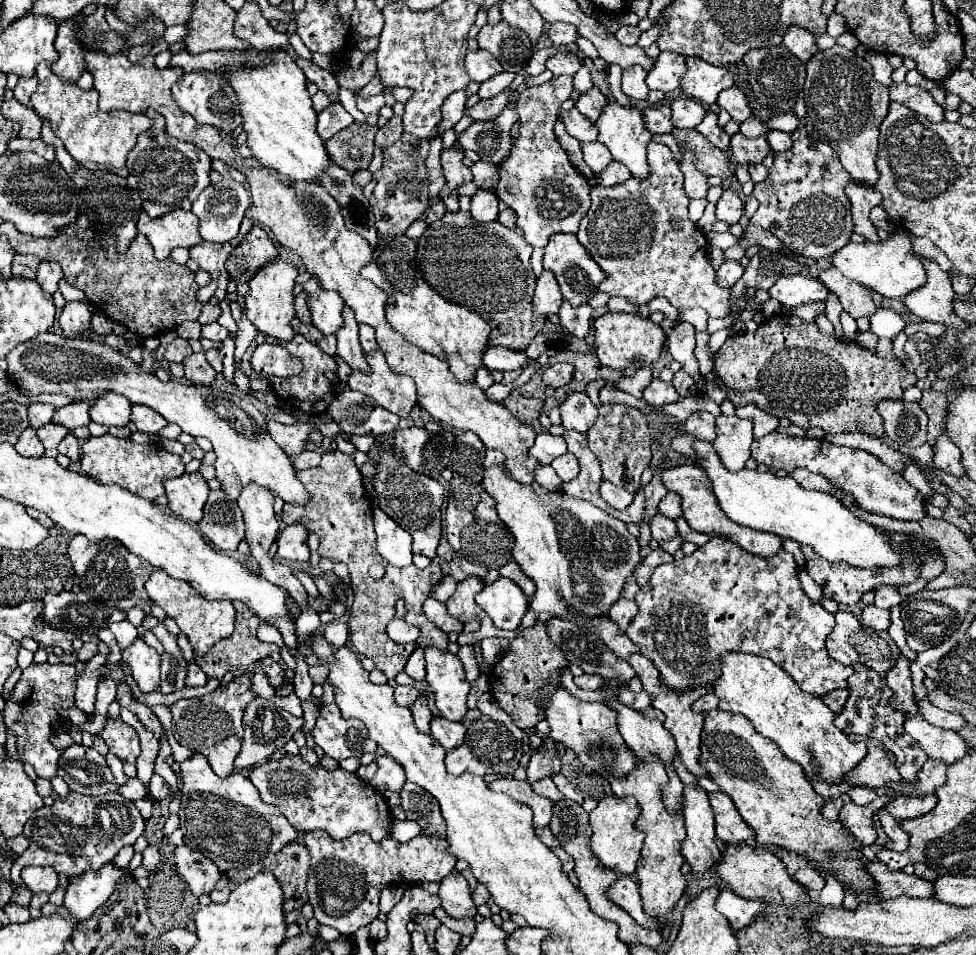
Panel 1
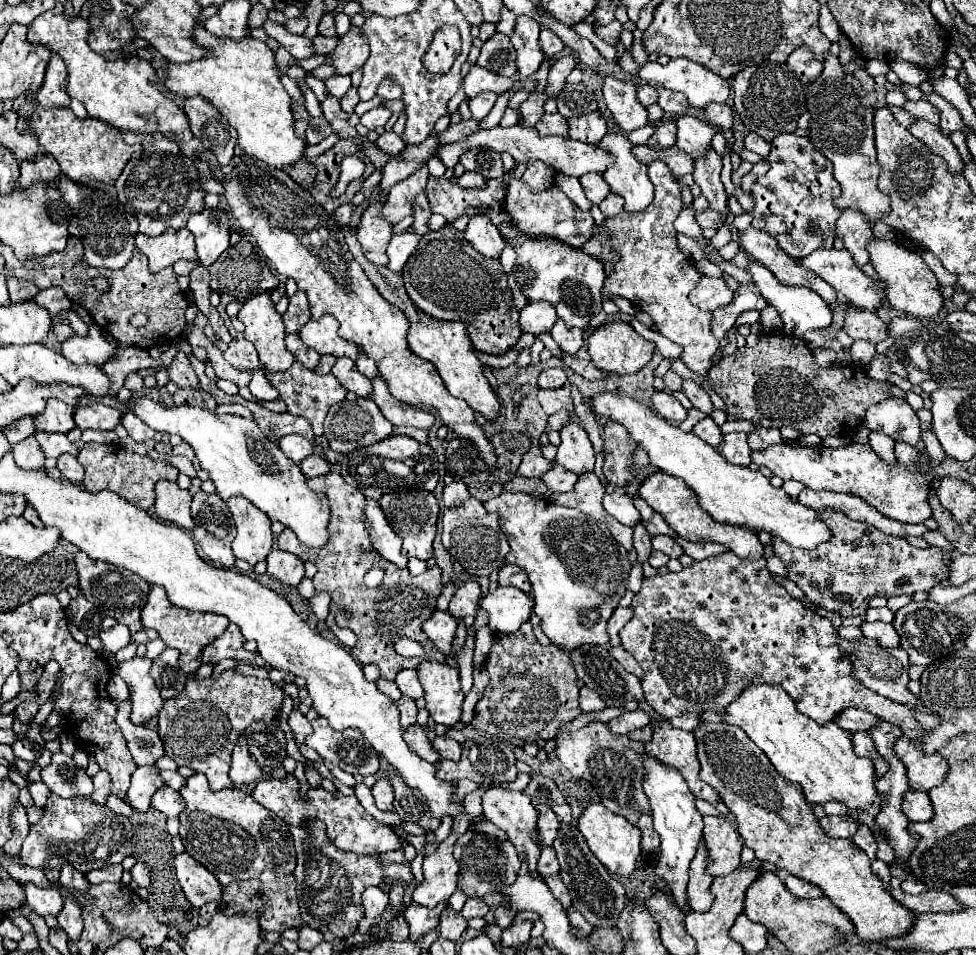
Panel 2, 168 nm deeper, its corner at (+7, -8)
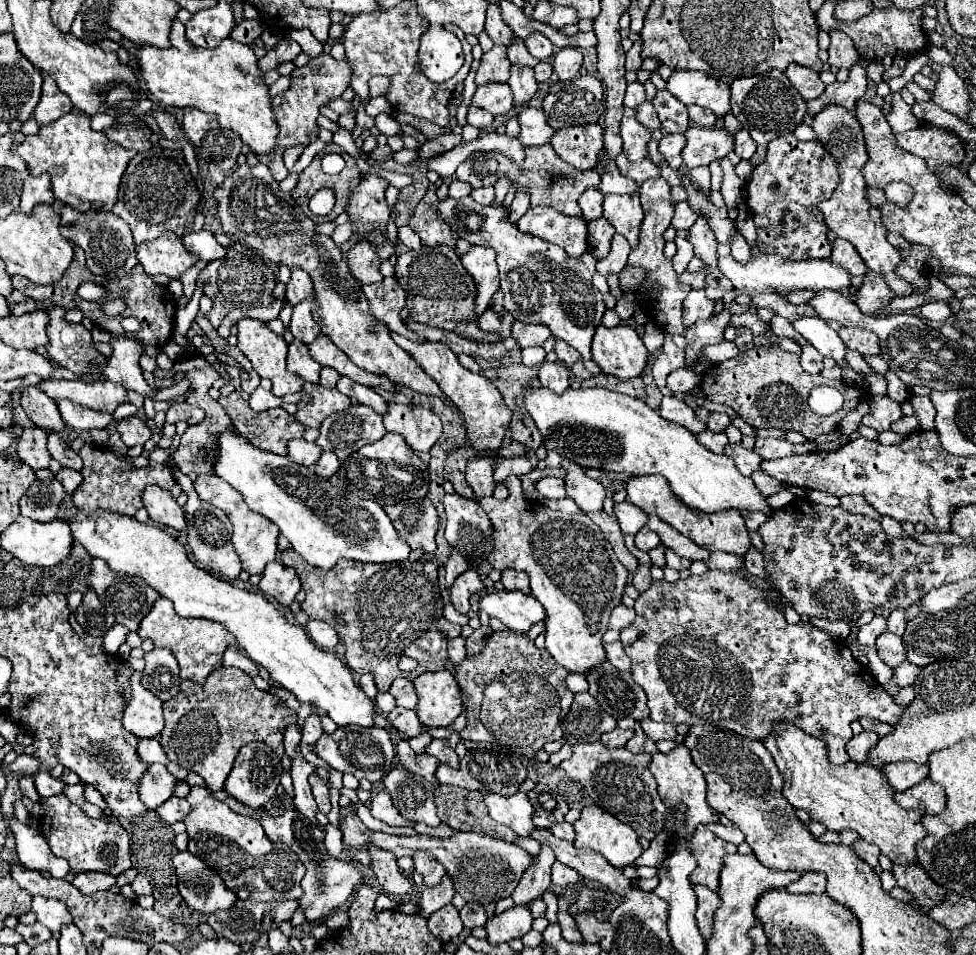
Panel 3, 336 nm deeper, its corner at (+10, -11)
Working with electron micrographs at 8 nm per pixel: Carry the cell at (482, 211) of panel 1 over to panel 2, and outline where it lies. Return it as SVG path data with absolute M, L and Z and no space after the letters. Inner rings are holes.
M471 216L463 236L467 242L473 244L473 248L479 254L491 256L491 258L499 258L501 250L505 246L497 226L491 224L491 220L487 216Z

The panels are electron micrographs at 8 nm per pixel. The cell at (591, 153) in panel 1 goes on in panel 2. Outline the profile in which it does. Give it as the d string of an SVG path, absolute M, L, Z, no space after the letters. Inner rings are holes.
M587 172L583 174L583 178L579 178L581 184L583 184L583 190L587 194L587 198L593 202L593 204L599 204L607 194L609 194L609 186L607 182L603 180L603 174L599 172Z

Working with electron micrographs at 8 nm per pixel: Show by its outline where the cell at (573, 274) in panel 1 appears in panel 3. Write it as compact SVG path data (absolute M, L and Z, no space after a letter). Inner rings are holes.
M446 197L436 207L436 217L450 225L460 239L466 239L472 245L492 247L496 251L500 289L504 293L504 307L508 313L516 321L548 325L554 337L566 341L580 353L584 367L592 375L600 375L602 369L590 357L594 329L602 323L602 315L606 311L602 293L592 285L596 259L590 253L572 259L560 247L518 231L508 219L502 219L502 215L502 207L480 207L472 197Z

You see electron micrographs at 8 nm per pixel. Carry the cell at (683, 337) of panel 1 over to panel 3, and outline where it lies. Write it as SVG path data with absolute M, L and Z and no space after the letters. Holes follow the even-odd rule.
M712 413L708 419L708 429L714 433L724 433L728 425L730 425L730 417L726 413Z

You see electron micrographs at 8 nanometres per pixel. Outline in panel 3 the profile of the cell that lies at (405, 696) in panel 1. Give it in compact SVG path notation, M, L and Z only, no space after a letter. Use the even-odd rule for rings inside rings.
M396 707L388 715L388 719L406 737L416 737L420 733L430 733L432 731L432 729L426 729L424 725L420 725L420 721L416 717L416 711L410 711L410 709L404 709L404 707Z

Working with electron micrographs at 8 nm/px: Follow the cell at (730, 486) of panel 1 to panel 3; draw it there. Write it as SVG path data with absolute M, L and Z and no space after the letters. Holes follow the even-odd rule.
M528 387L524 389L524 407L534 419L544 447L568 461L570 453L574 453L572 461L584 469L594 467L630 475L662 475L686 505L704 513L726 509L772 513L766 505L766 497L760 495L750 477L738 473L730 457L708 451L688 429L662 419L640 399L602 387L564 391L562 395L546 387Z

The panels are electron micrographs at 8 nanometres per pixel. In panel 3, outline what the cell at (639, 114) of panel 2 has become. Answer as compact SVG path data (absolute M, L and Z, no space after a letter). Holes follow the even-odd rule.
M624 109L620 135L624 141L624 153L632 163L644 161L648 157L646 147L648 147L648 141L652 139L652 133L642 123L638 123L634 109Z

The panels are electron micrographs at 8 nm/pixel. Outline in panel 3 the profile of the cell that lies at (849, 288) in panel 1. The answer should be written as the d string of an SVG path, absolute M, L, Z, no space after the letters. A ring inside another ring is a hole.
M840 327L838 331L840 339L846 343L848 349L858 351L860 355L868 357L868 355L878 355L880 353L880 341L872 331L862 331L862 329L848 329L848 327Z

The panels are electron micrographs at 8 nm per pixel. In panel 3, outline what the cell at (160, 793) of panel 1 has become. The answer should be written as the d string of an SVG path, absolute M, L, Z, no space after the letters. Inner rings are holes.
M170 797L166 803L162 803L156 813L166 821L166 823L176 823L176 821L182 821L188 813L190 813L190 803L186 799L180 799L180 797Z

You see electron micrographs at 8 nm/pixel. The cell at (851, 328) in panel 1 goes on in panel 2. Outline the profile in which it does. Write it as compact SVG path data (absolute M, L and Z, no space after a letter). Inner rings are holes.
M749 260L747 270L751 272L754 284L759 289L762 296L767 300L767 304L771 304L779 316L783 318L783 330L787 334L795 334L795 336L803 336L809 330L815 328L825 328L833 322L833 314L831 308L827 306L827 302L823 302L823 298L819 298L819 294L815 294L813 290L807 290L805 286L789 286L783 284L775 278L775 274L771 274L763 264Z

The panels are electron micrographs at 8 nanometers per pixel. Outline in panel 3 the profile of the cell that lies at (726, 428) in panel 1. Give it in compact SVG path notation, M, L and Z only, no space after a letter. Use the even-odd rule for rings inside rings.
M726 445L726 451L724 451L730 459L734 459L738 471L744 475L744 477L750 477L754 471L760 469L760 463L762 463L762 457L756 453L756 451L750 451L746 449L744 445Z

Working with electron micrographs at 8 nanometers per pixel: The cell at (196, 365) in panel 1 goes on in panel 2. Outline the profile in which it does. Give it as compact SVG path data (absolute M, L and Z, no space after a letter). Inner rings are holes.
M179 388L173 394L173 402L175 404L193 404L193 406L203 406L209 410L217 408L217 402L213 400L213 396L203 390L203 388Z

